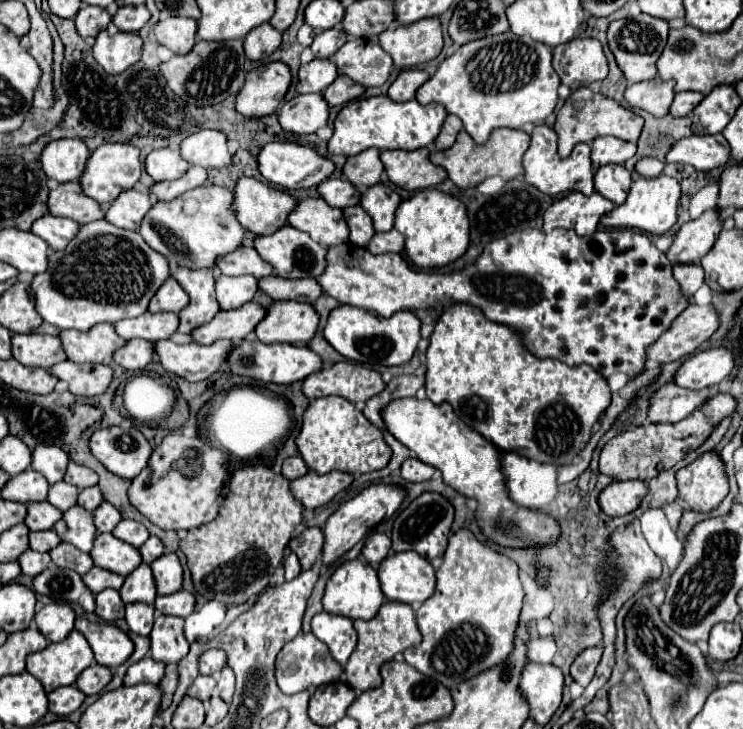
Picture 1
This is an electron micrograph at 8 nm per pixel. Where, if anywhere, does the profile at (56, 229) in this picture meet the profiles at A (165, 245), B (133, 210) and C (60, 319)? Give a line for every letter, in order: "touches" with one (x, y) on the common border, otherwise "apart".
A: apart
B: apart
C: touches (68, 242)

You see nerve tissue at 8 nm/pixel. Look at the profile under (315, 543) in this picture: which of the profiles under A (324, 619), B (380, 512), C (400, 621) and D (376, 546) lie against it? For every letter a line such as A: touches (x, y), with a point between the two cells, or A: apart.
A: apart
B: touches (323, 543)
C: apart
D: apart

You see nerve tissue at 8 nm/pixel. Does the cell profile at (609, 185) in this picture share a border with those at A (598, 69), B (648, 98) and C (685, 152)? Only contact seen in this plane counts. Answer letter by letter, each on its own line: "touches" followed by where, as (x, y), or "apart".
A: apart
B: apart
C: apart

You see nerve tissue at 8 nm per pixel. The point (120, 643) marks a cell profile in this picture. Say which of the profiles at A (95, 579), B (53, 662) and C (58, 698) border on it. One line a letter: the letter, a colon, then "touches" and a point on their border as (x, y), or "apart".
A: apart
B: touches (88, 643)
C: apart

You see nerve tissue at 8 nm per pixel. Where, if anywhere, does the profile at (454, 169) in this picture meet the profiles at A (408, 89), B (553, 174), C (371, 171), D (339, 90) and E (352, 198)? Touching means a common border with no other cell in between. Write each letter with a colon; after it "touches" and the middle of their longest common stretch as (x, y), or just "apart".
A: apart
B: touches (524, 154)
C: apart
D: apart
E: apart

